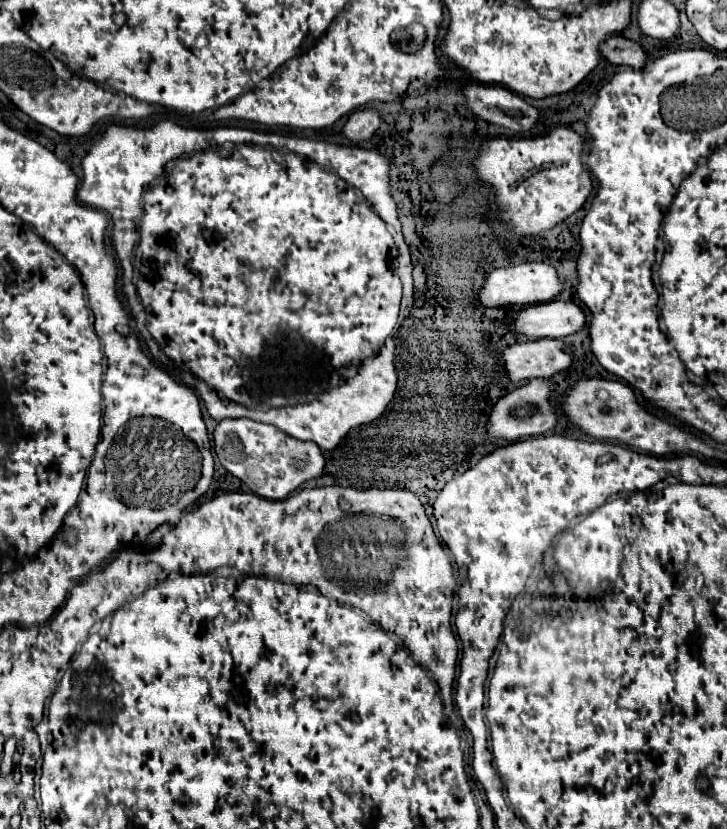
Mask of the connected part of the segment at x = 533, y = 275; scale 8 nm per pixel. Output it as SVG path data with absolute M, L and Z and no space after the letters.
M542 261L520 263L520 265L510 265L510 267L502 267L502 269L492 271L480 291L480 301L488 307L546 303L546 301L552 301L562 291L562 285L564 285L564 279L558 275L556 267L542 263Z

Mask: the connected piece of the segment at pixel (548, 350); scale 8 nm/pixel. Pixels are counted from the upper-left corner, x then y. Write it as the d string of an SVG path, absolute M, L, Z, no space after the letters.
M536 339L508 347L504 363L514 381L552 377L572 365L572 353L564 351L562 339Z

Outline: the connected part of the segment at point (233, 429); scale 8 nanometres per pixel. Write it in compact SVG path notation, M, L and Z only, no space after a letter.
M224 419L214 431L214 451L220 463L238 477L252 493L266 499L286 499L308 479L320 477L326 459L312 441L296 441L276 427L252 419Z

